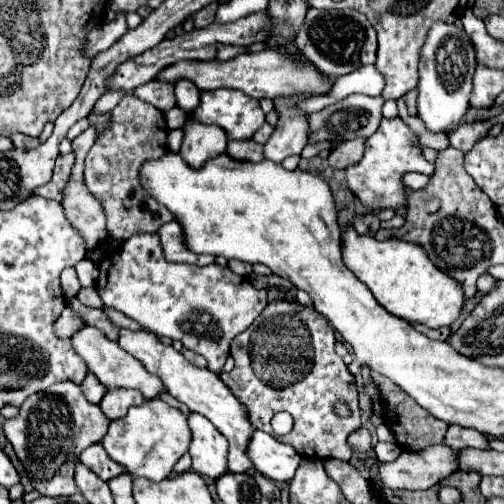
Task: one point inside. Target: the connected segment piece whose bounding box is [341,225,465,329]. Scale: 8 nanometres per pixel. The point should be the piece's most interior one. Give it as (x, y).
(400, 276)

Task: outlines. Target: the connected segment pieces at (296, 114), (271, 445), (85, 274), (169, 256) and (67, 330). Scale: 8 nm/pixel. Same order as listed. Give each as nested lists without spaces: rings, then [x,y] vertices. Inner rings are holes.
[[[311,93],[275,97],[275,109],[279,111],[279,121],[271,139],[265,143],[265,159],[281,163],[289,155],[299,155],[307,141],[307,113],[297,107],[297,101],[313,97]]]
[[[253,431],[251,443],[247,445],[247,457],[253,461],[253,469],[271,481],[285,483],[295,475],[301,463],[301,455],[285,443],[279,443],[265,431]]]
[[[83,259],[79,261],[79,265],[75,265],[75,271],[79,275],[79,281],[83,287],[93,287],[97,283],[97,277],[99,277],[99,271],[97,271],[97,265],[89,259]]]
[[[171,221],[167,225],[163,225],[159,231],[157,231],[159,239],[161,239],[161,247],[163,247],[163,253],[165,253],[165,259],[171,261],[171,263],[191,263],[191,265],[209,265],[213,263],[213,255],[197,255],[197,253],[191,253],[185,249],[183,245],[183,233],[181,233],[181,227],[179,223]]]
[[[69,307],[63,309],[63,313],[59,315],[59,319],[55,321],[55,335],[67,339],[71,337],[79,327],[83,327],[83,321],[79,319],[77,313],[73,313]]]

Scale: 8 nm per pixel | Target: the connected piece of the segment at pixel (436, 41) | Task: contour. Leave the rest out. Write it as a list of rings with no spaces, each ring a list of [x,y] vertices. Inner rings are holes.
[[[435,23],[427,35],[427,41],[421,49],[419,61],[419,99],[417,99],[417,115],[425,123],[431,133],[449,133],[461,125],[471,95],[471,77],[475,73],[475,51],[473,45],[463,31],[463,27],[455,23]]]

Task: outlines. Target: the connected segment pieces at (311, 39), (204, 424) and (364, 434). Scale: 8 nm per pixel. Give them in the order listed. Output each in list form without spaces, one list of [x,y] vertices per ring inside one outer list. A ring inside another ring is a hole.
[[[309,9],[305,23],[297,31],[295,39],[299,51],[307,61],[317,65],[317,69],[325,75],[339,77],[345,73],[351,73],[363,65],[375,63],[377,53],[377,37],[373,25],[367,21],[367,17],[353,9]]]
[[[189,413],[187,421],[193,435],[189,447],[193,469],[211,479],[221,477],[227,471],[227,439],[199,413]]]
[[[357,429],[355,433],[351,433],[351,437],[347,439],[351,449],[357,453],[357,455],[365,455],[365,457],[371,457],[373,453],[373,445],[371,445],[371,433],[367,429]]]

